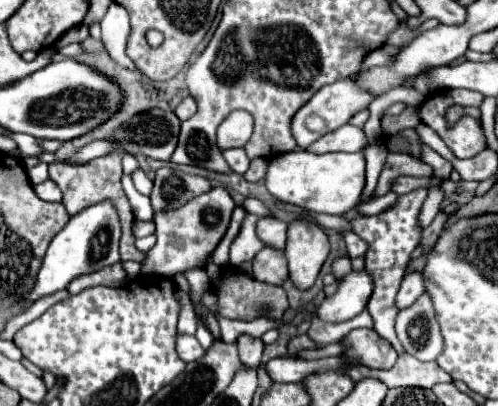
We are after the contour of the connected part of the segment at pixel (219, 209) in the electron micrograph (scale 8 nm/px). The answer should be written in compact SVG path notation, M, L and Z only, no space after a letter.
M216 186L210 192L198 198L192 198L188 204L180 206L178 210L154 214L158 242L152 250L146 252L146 258L142 262L142 272L170 278L188 268L206 268L210 264L212 252L216 250L216 246L220 244L220 240L228 230L234 206L236 204L228 194L228 190L222 186Z

